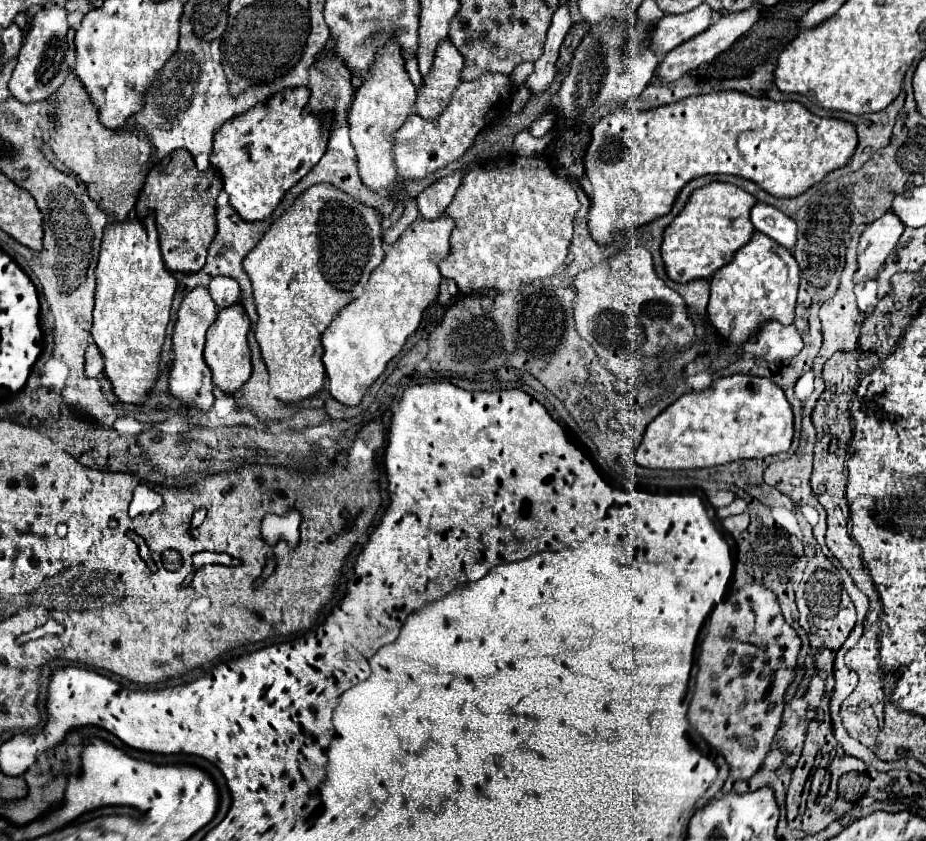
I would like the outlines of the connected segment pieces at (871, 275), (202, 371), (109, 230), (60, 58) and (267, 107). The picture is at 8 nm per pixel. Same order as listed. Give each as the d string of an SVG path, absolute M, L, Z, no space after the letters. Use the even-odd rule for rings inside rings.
M891 212L865 226L857 246L857 270L853 274L855 286L877 278L879 268L883 268L901 234L901 222L897 222Z
M199 286L191 290L179 308L179 318L173 328L173 364L169 370L169 392L181 400L189 408L197 408L201 412L207 412L213 406L213 378L211 370L203 360L203 348L205 348L205 332L207 328L217 320L217 306L211 300L211 294L207 288Z
M131 218L107 226L95 274L97 290L91 336L103 356L105 378L121 402L145 404L161 374L161 348L177 290L177 280L161 258L155 218Z
M51 4L35 14L35 18L31 22L31 30L27 32L23 46L19 50L17 66L15 66L11 82L9 82L9 90L11 90L13 98L29 104L29 102L47 100L51 94L57 92L57 88L63 84L65 76L69 74L67 30L69 30L67 12L61 6Z
M309 88L285 90L253 106L241 118L233 118L217 132L211 166L223 180L229 202L245 222L271 216L291 186L313 168L327 150L329 116L315 116L305 110Z

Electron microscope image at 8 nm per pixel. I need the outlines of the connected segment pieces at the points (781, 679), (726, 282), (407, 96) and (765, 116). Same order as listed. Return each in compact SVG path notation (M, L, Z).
M745 584L731 612L713 612L709 630L721 642L715 654L703 654L701 642L697 686L687 720L725 758L729 770L741 772L739 780L749 780L763 766L781 726L785 692L795 678L801 638L785 622L777 596L761 584Z
M755 232L753 238L723 266L711 280L711 298L707 314L711 326L729 344L741 346L771 320L789 326L795 318L795 300L799 290L799 266L789 250L777 246L771 238Z
M389 42L383 54L377 56L377 64L373 64L373 74L355 90L355 100L349 110L351 144L357 152L359 176L361 182L373 192L389 190L397 182L397 170L393 162L393 136L409 118L415 98L417 90L405 70L405 62L401 62L397 44Z
M741 92L699 94L673 106L661 106L633 116L627 108L617 108L593 126L591 144L585 152L585 174L593 186L589 208L589 232L599 246L609 246L627 230L635 230L665 216L675 204L681 188L699 176L733 174L755 182L765 192L791 198L801 196L829 172L849 164L857 148L855 128L839 118L819 118L803 104L773 102L769 98L749 98Z

